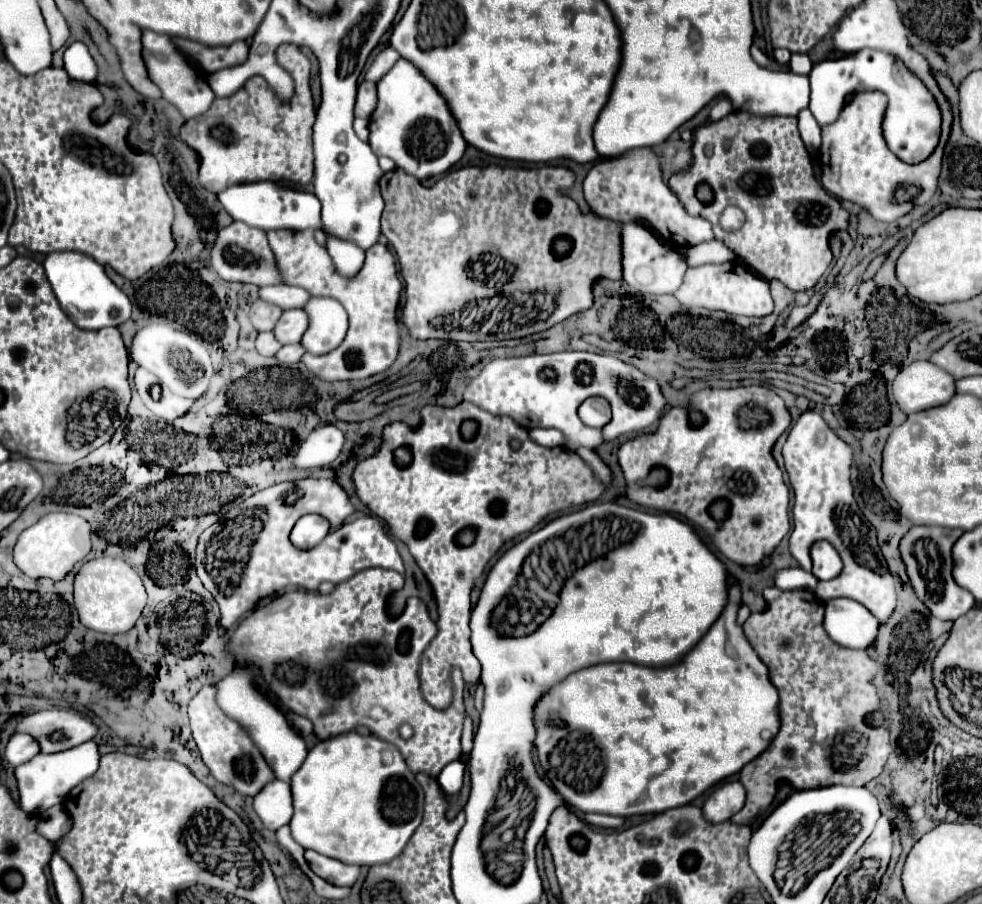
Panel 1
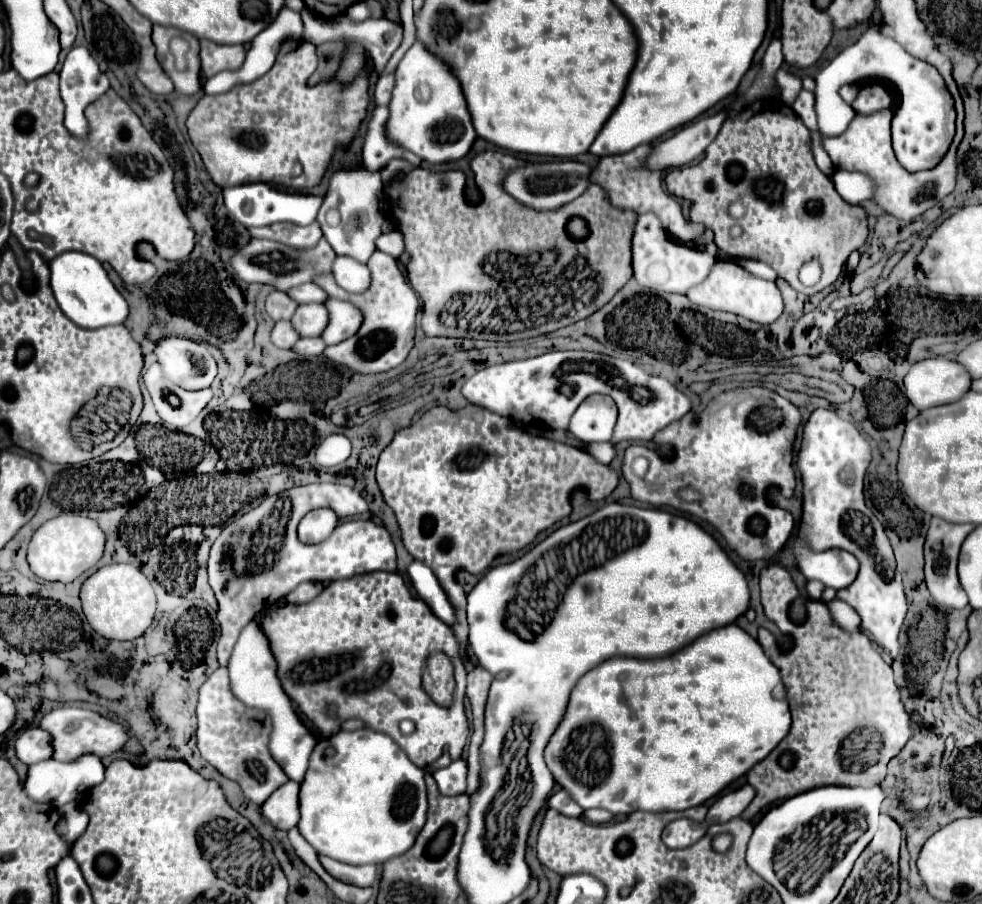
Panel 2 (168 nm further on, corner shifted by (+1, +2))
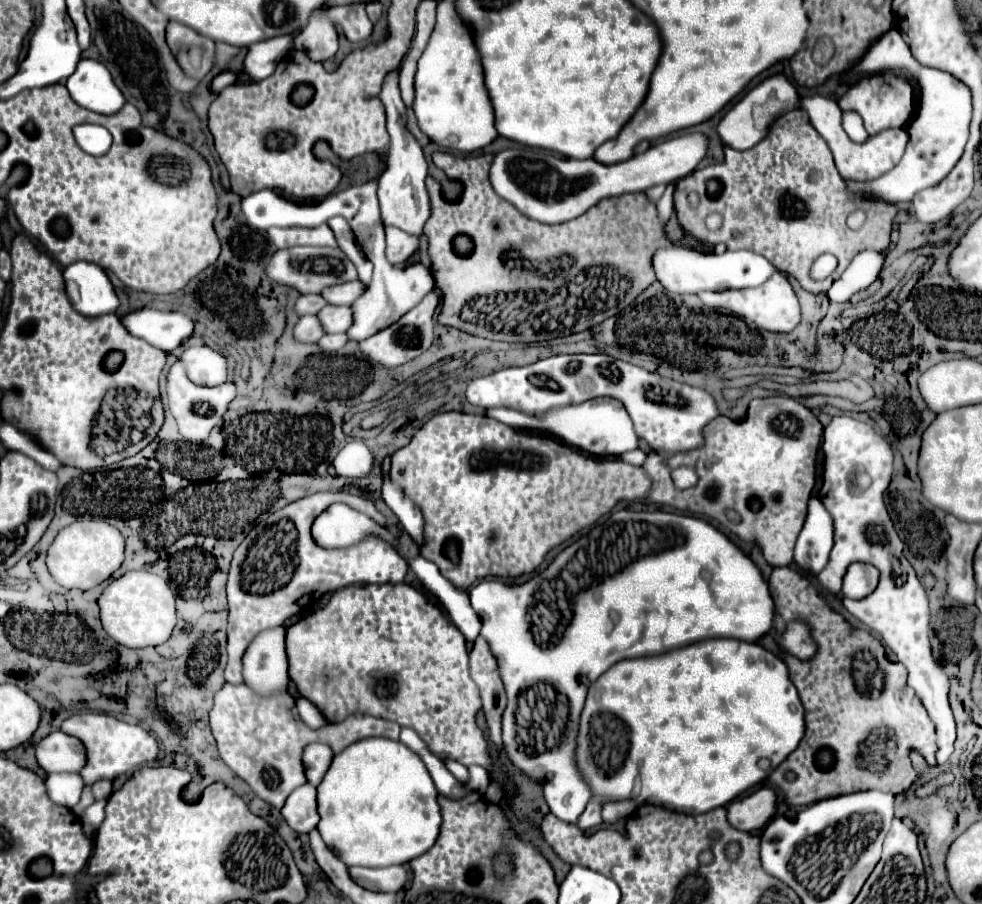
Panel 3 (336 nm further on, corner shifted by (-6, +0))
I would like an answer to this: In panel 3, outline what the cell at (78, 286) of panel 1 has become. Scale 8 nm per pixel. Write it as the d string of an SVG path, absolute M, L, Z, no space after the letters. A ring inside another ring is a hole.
M74 262L64 268L66 294L72 306L84 316L116 312L118 298L104 270L92 262Z

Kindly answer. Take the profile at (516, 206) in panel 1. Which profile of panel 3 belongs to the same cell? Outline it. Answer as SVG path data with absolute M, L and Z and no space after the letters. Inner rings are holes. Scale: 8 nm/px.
M434 152L432 162L450 182L460 184L456 190L446 190L438 180L426 180L432 216L424 226L424 234L444 302L438 322L474 336L502 342L546 342L560 334L568 336L588 330L618 314L656 282L652 256L658 248L668 244L700 246L700 240L686 230L682 240L668 242L656 206L644 192L604 198L572 222L550 226L526 218L494 192L488 180L492 154L464 158L450 152ZM458 234L466 234L474 242L472 252L466 256L460 256L452 246ZM560 256L564 256L564 264L560 260L550 264L552 258ZM612 268L628 278L622 278ZM516 312L522 312L520 318L530 322L516 322ZM528 330L532 332L530 336Z

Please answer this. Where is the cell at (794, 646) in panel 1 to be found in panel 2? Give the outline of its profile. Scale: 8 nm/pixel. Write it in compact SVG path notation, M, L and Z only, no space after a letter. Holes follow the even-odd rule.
M773 564L761 570L761 602L765 608L765 616L777 624L777 628L781 630L781 634L787 638L785 642L779 642L771 632L763 630L757 640L763 648L763 652L767 654L767 658L779 668L785 688L787 688L787 700L789 700L789 710L793 716L793 724L789 734L779 742L779 746L759 764L755 764L749 772L747 772L747 782L755 788L755 798L753 802L747 806L747 810L741 814L741 818L751 820L759 810L763 810L765 806L773 804L775 800L781 798L791 798L795 794L801 794L805 790L811 788L819 788L819 786L829 786L829 784L841 784L841 786L871 786L871 784L879 784L885 778L887 772L887 762L894 756L899 754L899 750L905 746L905 742L909 740L911 732L909 732L909 712L905 710L902 701L899 700L899 688L894 681L893 670L891 666L881 658L881 654L871 646L869 638L859 632L859 634L849 634L845 630L841 630L839 626L833 624L829 610L823 602L817 600L807 600L805 608L807 608L807 616L803 620L793 620L791 618L791 604L793 600L799 596L797 586L793 584L789 572L785 572L785 568ZM861 726L875 726L875 730L883 736L883 748L879 750L879 762L873 768L863 770L863 774L847 774L841 768L841 760L839 760L839 746L843 742L845 736L849 736L853 732L853 728L861 728Z

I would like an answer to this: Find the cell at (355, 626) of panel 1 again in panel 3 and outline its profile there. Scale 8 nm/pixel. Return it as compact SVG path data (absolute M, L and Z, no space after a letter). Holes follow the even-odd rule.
M368 584L334 592L324 608L286 630L286 654L288 674L298 694L314 702L330 722L342 722L356 712L392 720L414 728L438 758L452 758L464 766L478 764L492 772L494 762L488 754L488 744L474 722L482 704L478 688L470 678L466 640L444 612L412 586Z

